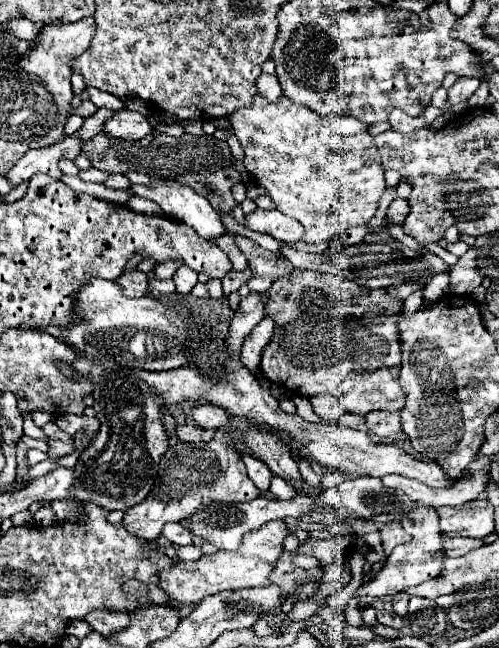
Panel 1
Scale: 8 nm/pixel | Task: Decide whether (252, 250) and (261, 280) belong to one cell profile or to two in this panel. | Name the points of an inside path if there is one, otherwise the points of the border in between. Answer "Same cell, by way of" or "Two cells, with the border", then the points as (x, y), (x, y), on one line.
Same cell, by way of (255, 262)

